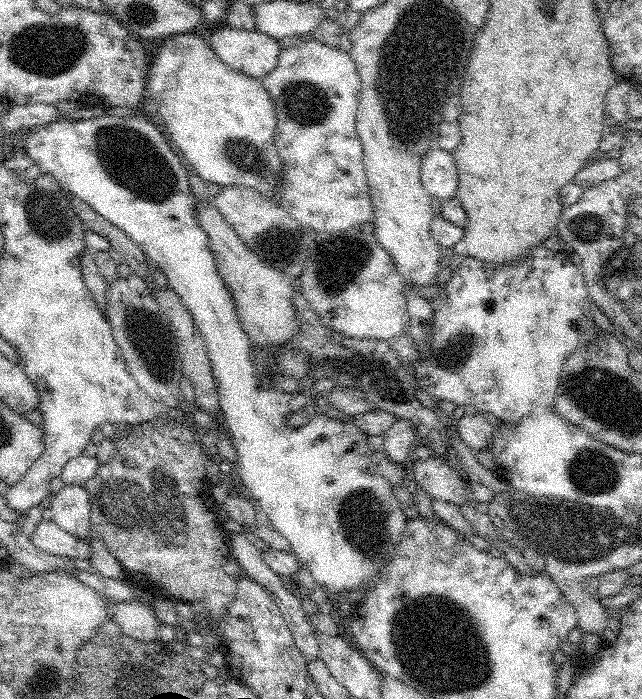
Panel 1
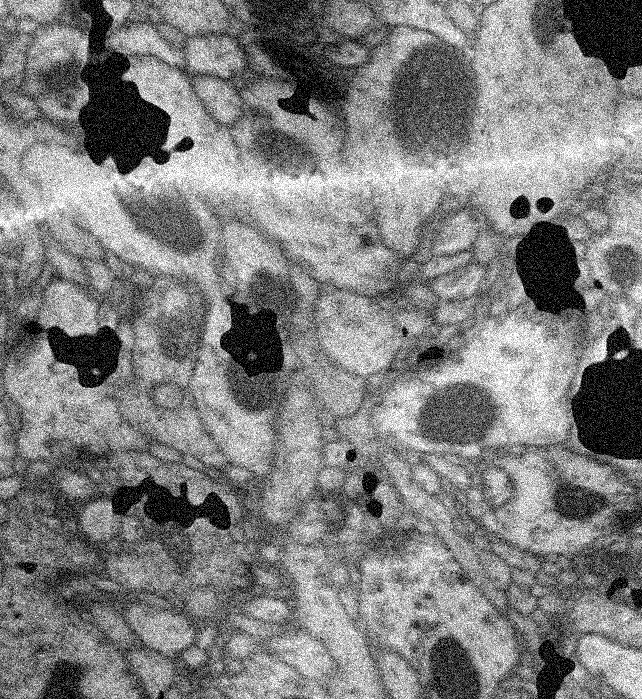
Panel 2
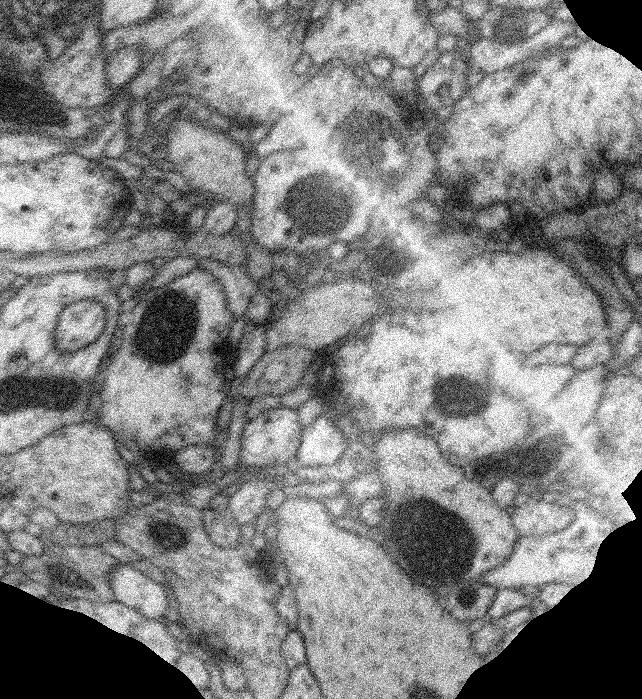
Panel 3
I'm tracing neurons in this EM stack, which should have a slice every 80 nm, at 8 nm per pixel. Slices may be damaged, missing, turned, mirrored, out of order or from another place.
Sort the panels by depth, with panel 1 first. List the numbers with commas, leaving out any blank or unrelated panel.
1, 2, 3

